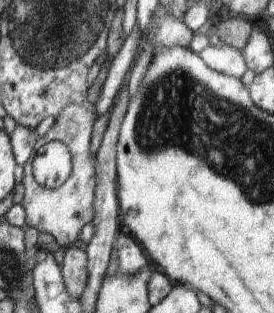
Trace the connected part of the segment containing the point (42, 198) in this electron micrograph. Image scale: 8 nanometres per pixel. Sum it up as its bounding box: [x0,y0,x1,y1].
[21,99,97,249]

